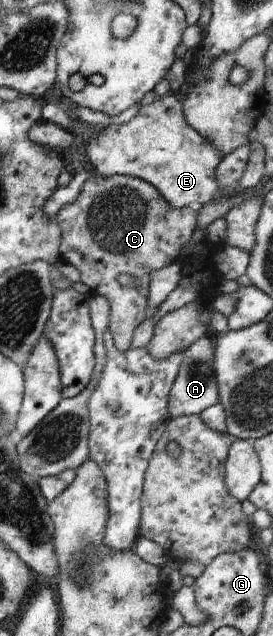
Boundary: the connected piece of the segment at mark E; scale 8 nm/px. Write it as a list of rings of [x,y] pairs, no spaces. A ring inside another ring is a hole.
[[[175,93],[142,106],[139,114],[125,125],[109,125],[87,141],[86,146],[89,160],[100,176],[130,175],[145,180],[175,209],[191,208],[191,204],[201,207],[222,198],[216,180],[222,154],[187,124],[182,101]]]

